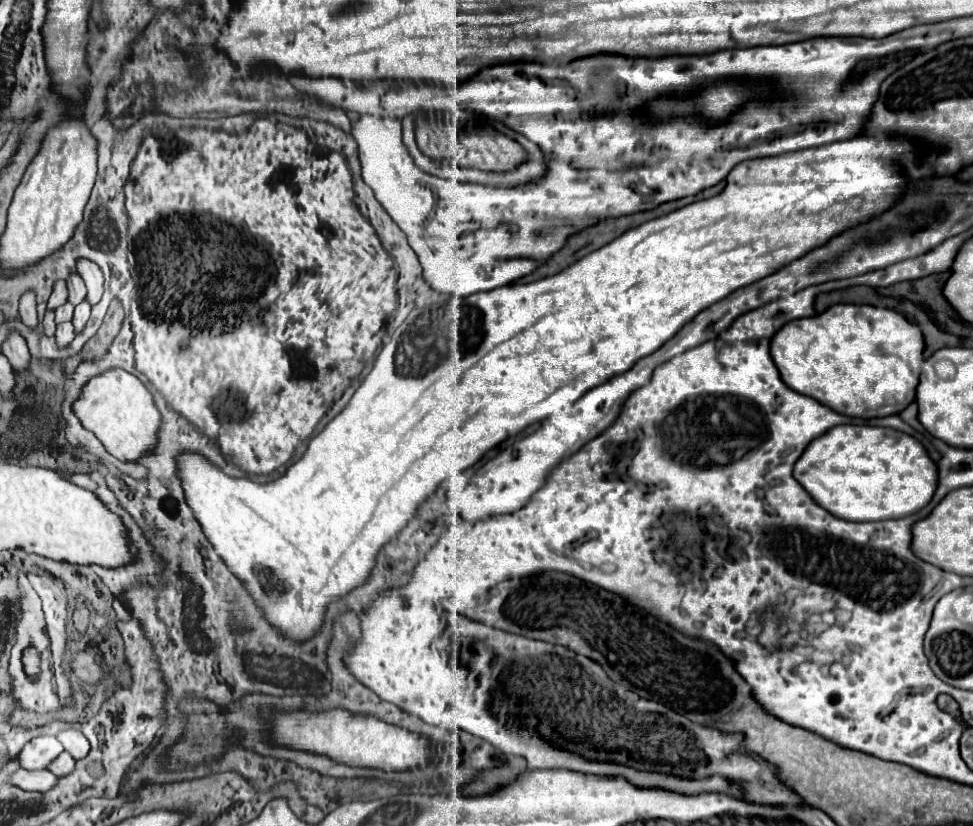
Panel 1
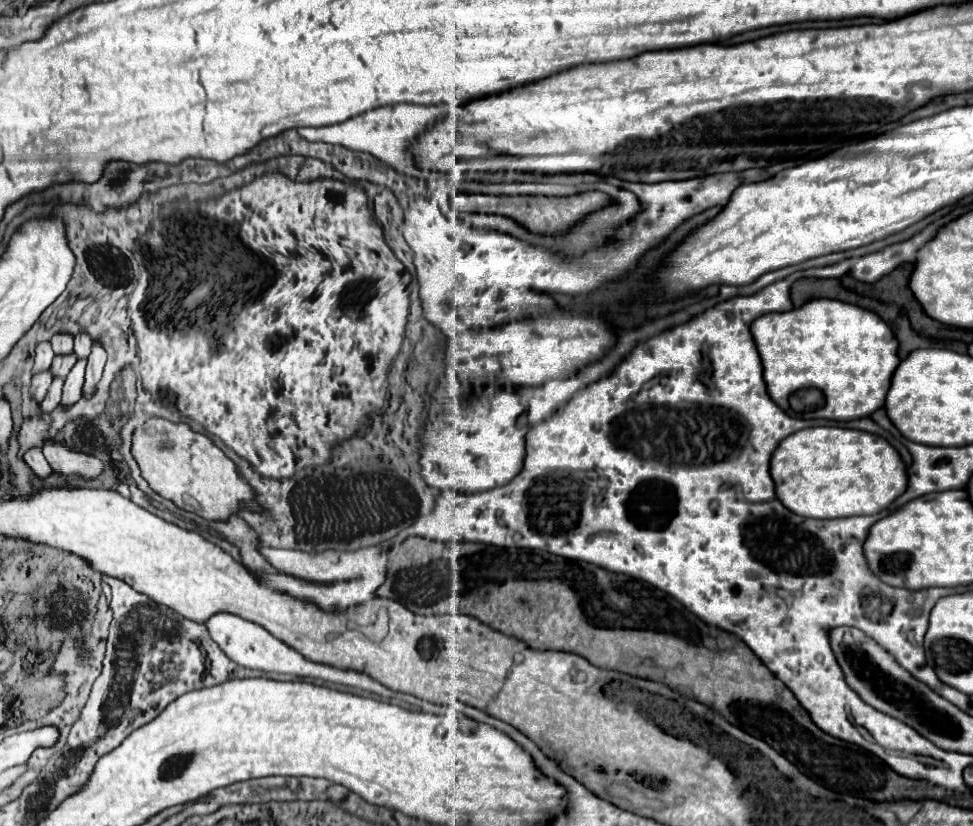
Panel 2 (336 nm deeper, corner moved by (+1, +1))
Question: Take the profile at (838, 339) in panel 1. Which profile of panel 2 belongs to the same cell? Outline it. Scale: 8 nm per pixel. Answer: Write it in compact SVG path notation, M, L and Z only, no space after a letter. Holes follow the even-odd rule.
M829 298L809 300L789 312L765 314L751 324L751 334L763 360L763 378L769 396L785 414L795 418L857 420L871 416L885 406L891 378L901 362L897 356L897 338L875 312Z

